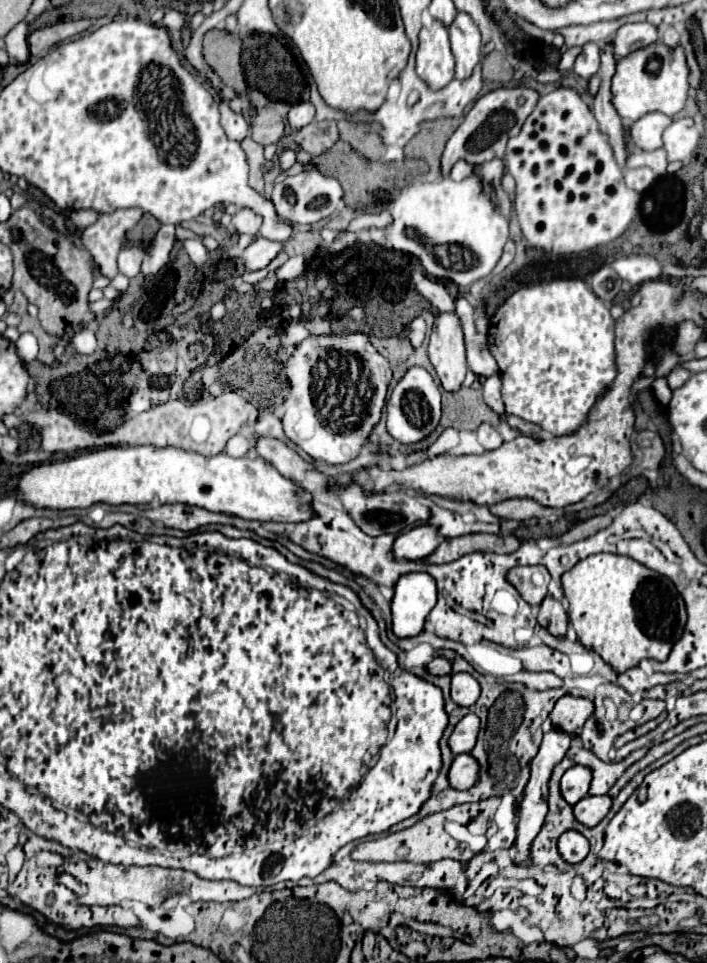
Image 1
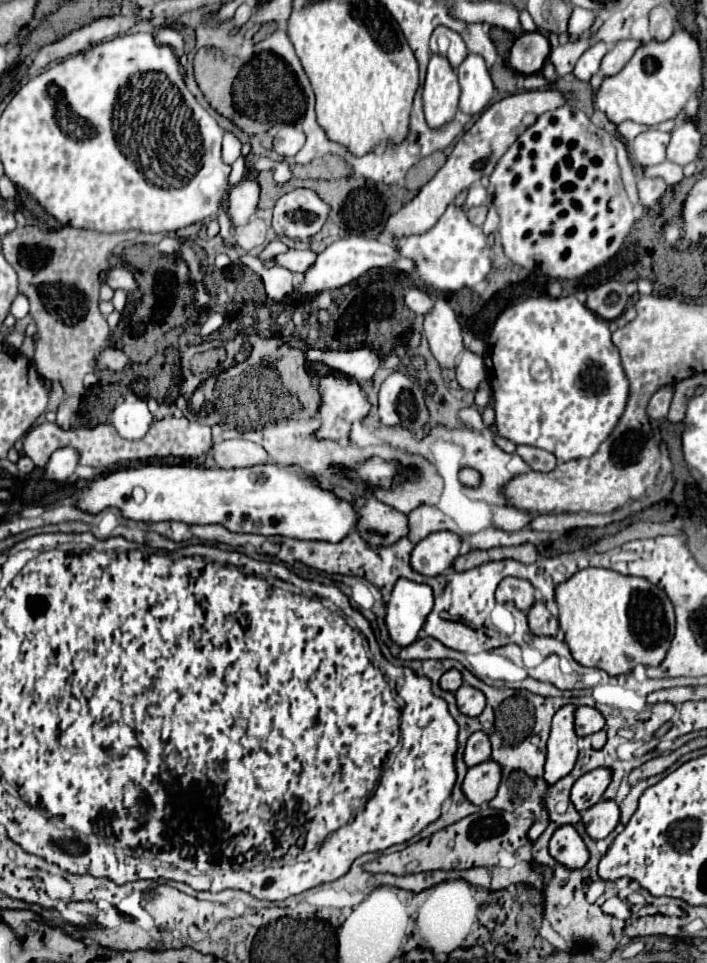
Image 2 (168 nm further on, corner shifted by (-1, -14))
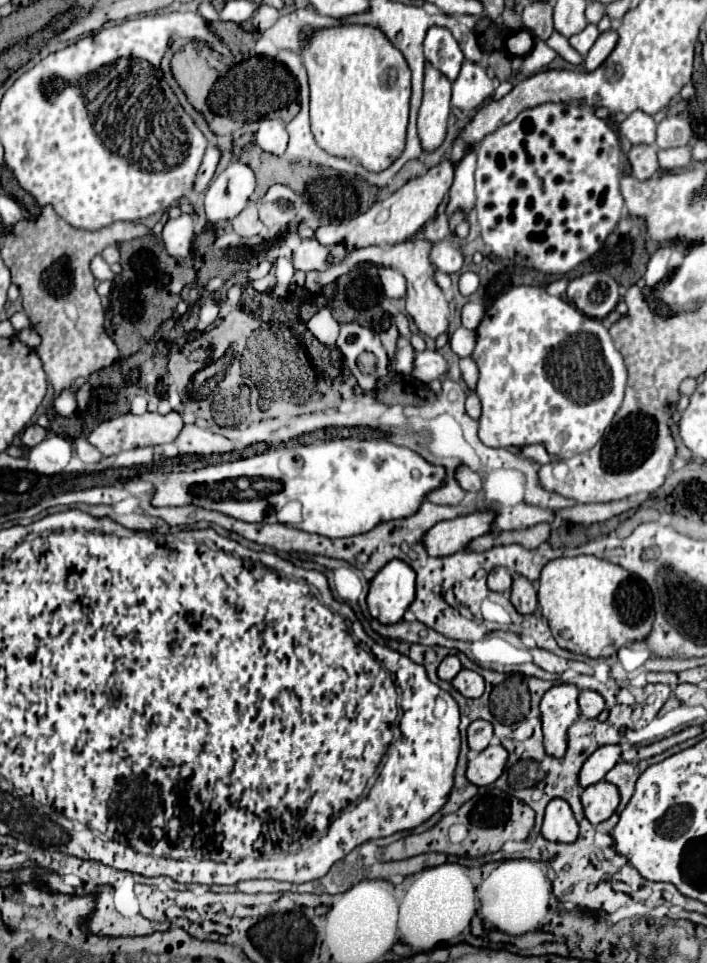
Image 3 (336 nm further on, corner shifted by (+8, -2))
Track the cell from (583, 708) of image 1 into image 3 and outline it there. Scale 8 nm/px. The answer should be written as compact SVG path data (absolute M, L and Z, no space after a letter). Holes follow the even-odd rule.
M583 690L579 694L579 710L581 710L581 716L585 716L585 718L597 718L603 708L605 708L605 700L597 692Z

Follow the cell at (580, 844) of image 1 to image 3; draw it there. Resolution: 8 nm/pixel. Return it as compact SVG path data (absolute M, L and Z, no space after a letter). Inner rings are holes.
M555 798L549 802L545 810L541 834L551 842L563 842L563 844L573 844L577 840L579 826L565 800Z

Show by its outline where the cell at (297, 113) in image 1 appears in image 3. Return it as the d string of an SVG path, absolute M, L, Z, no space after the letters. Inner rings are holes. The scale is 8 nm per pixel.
M277 118L261 120L255 138L263 150L277 154L277 156L283 156L283 152L287 148L287 140L289 140L287 124L283 120L277 120Z

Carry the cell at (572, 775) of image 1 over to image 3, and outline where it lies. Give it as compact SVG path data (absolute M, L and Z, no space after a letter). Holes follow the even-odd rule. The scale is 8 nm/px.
M601 746L597 748L581 766L579 770L579 786L587 788L591 784L597 784L599 780L605 778L605 774L617 764L621 758L621 748L619 746Z

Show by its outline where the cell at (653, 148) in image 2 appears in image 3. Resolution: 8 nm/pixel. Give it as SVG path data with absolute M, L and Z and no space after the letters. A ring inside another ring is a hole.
M633 112L619 124L621 136L625 136L633 146L653 144L655 142L655 128L657 128L657 124L655 124L653 116L645 114L645 112Z

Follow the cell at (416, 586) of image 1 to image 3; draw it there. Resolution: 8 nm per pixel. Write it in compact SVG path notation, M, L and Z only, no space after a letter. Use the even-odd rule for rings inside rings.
M401 560L385 564L371 580L369 614L381 624L397 624L415 600L415 572Z

